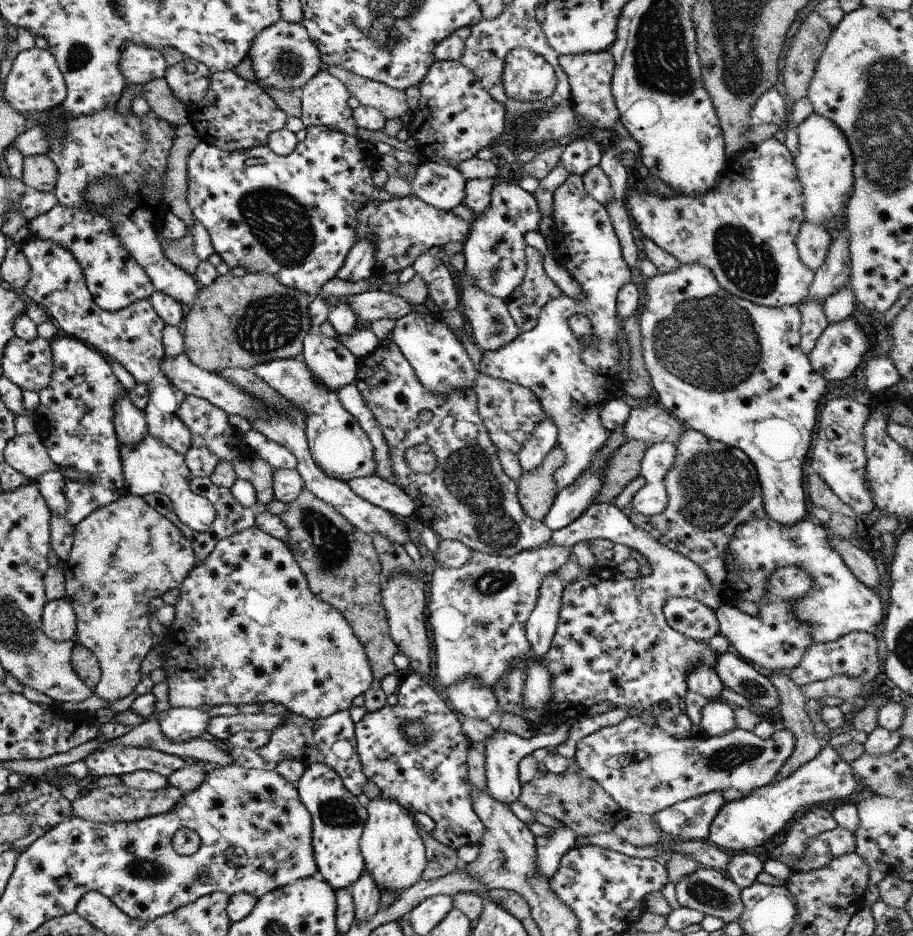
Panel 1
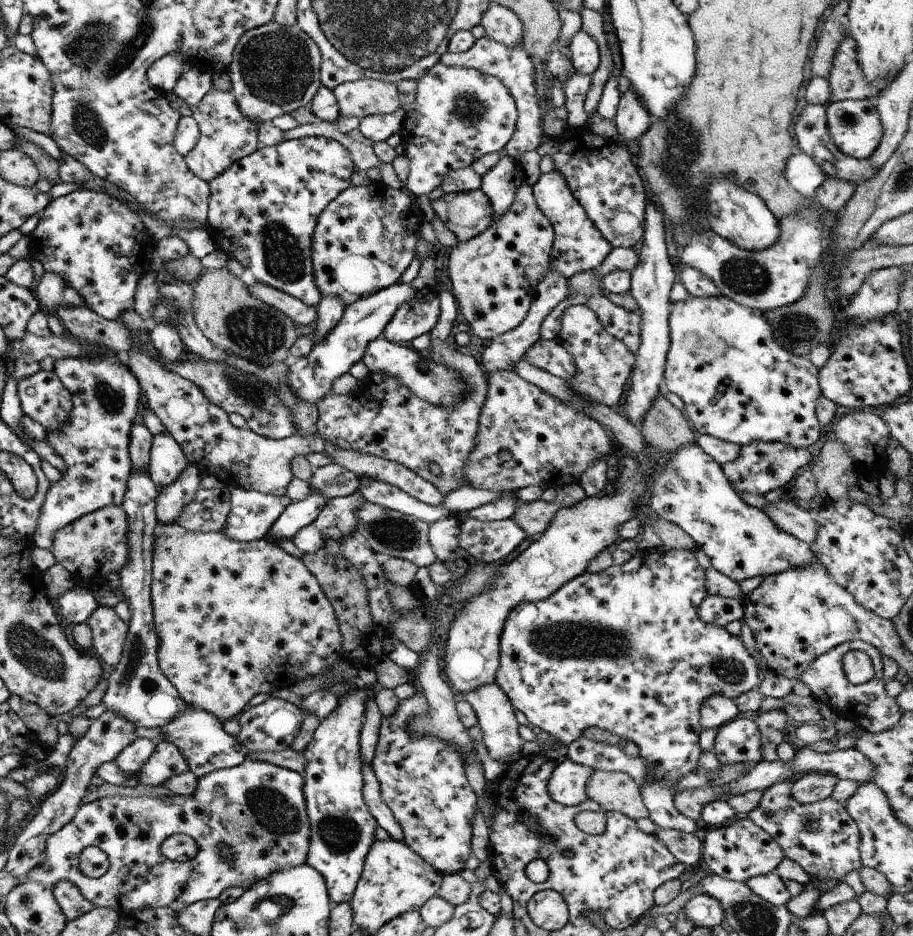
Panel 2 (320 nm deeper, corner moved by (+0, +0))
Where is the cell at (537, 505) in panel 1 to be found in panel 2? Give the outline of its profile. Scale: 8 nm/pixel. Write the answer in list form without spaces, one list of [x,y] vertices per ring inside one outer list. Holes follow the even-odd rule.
[[[538,499],[519,504],[512,518],[527,536],[535,536],[535,534],[542,534],[549,526],[557,510],[559,509],[555,506],[555,502],[544,502]]]

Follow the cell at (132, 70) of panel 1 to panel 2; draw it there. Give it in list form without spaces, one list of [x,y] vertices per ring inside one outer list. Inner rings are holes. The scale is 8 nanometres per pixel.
[[[167,54],[155,60],[148,70],[145,70],[145,78],[149,86],[159,93],[167,94],[175,87],[177,78],[185,70],[184,56],[181,54]]]

